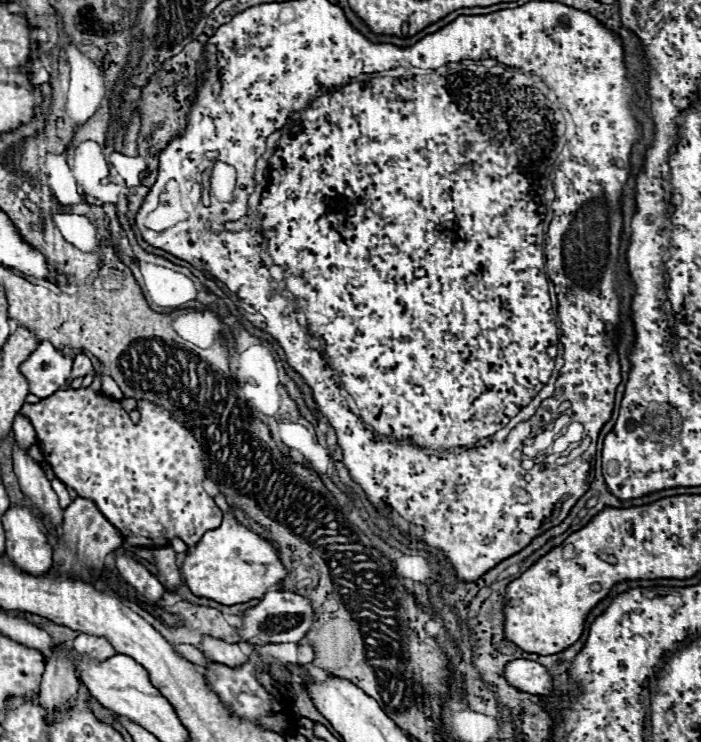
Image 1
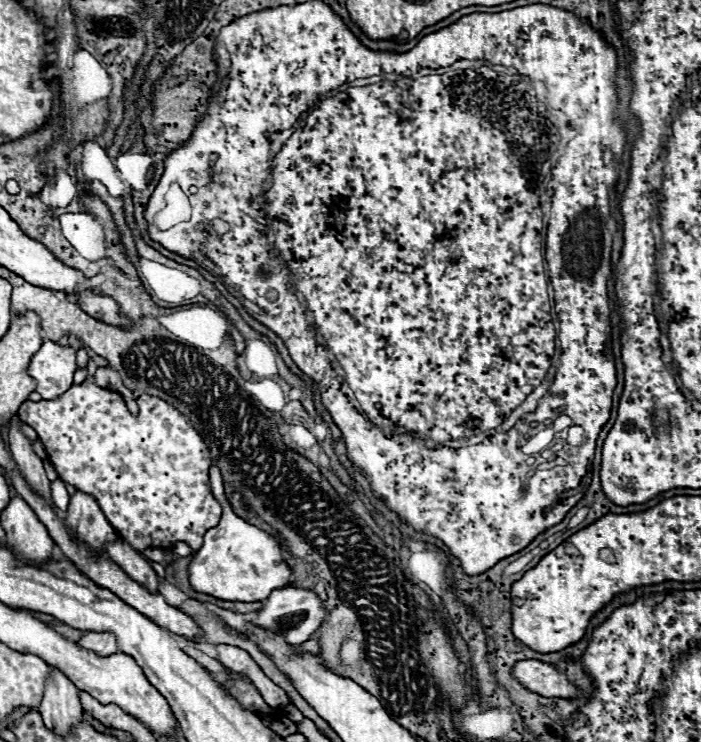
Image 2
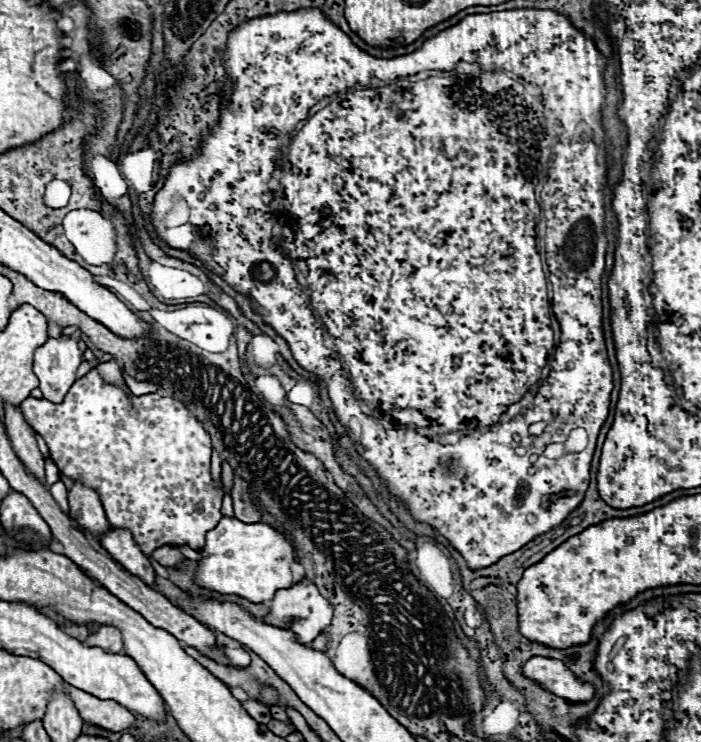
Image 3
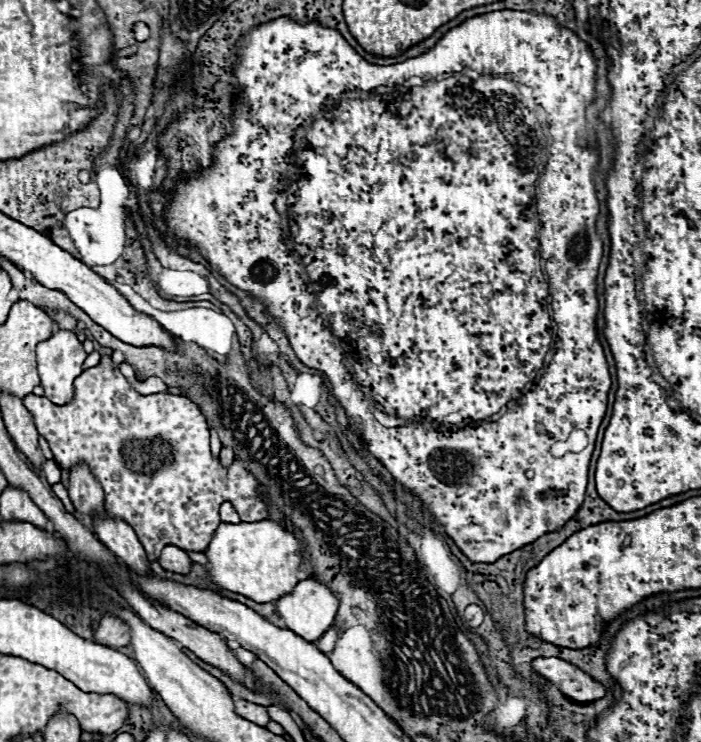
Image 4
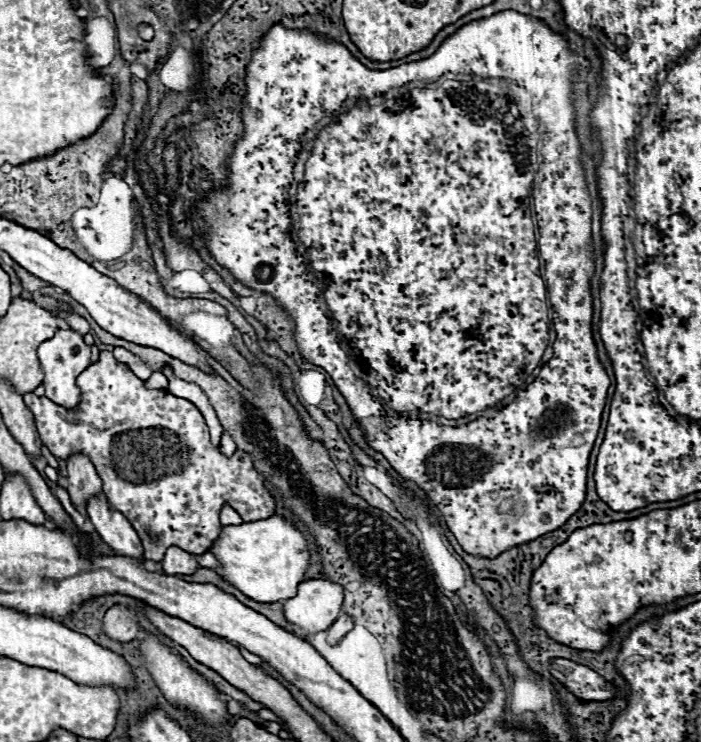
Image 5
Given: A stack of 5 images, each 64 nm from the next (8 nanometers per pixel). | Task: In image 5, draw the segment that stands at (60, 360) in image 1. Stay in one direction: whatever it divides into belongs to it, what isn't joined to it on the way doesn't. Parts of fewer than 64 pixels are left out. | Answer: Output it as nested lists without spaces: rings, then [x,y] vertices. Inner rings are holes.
[[[58,330],[54,338],[38,346],[38,358],[44,370],[42,384],[46,388],[46,396],[54,404],[60,404],[64,408],[76,408],[76,404],[80,402],[80,388],[76,386],[76,378],[80,372],[84,372],[84,368],[88,368],[88,362],[90,362],[90,348],[84,344],[82,336],[74,330]]]

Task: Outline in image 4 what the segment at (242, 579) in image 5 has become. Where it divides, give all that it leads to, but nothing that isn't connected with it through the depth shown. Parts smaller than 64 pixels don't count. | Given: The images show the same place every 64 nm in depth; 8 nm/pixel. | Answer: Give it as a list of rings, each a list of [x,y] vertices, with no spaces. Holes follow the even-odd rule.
[[[272,520],[262,522],[220,522],[208,548],[204,550],[208,556],[206,578],[230,592],[242,594],[258,604],[274,602],[284,592],[292,592],[298,584],[294,570],[302,564],[302,548],[294,534],[286,532],[280,524]]]

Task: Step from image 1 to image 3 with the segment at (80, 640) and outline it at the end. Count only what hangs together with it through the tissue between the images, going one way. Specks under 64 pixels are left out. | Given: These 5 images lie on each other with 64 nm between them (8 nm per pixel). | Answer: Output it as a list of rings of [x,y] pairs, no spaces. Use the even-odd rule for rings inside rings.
[[[100,626],[94,634],[90,634],[86,640],[84,640],[86,646],[98,646],[102,648],[104,652],[122,652],[122,636],[120,636],[120,630],[118,628],[112,628],[112,626]]]

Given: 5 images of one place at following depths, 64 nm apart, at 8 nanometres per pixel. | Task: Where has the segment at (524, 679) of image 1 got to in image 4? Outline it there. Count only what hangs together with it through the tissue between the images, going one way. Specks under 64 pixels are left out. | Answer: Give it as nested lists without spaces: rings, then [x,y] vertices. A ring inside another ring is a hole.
[[[534,658],[532,672],[552,682],[564,696],[576,702],[592,702],[604,696],[604,686],[592,680],[586,672],[560,658]]]

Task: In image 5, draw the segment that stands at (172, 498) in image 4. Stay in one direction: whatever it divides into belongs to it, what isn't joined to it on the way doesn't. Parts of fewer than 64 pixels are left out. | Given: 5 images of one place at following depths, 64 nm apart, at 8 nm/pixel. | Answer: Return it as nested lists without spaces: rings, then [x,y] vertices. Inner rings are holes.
[[[100,352],[98,362],[88,366],[78,376],[76,384],[82,394],[74,410],[62,408],[32,392],[24,394],[24,402],[36,418],[42,442],[56,458],[68,460],[72,454],[86,454],[90,458],[104,482],[110,508],[130,520],[142,540],[146,560],[160,562],[168,546],[178,546],[190,554],[208,552],[220,534],[218,514],[224,504],[230,504],[246,522],[264,520],[274,514],[274,498],[264,488],[264,478],[252,466],[252,458],[240,450],[236,450],[232,458],[222,456],[222,452],[210,444],[204,416],[190,400],[172,396],[166,390],[146,390],[144,382],[138,380],[126,364],[116,362],[112,352]]]

